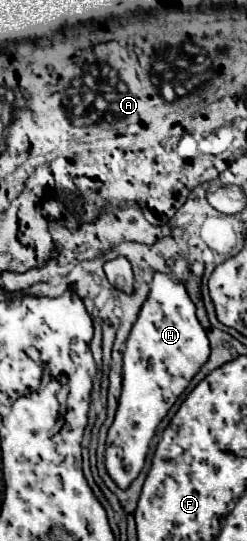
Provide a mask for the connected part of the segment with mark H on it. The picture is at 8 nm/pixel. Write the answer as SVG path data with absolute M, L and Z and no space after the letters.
M157 271L151 281L149 295L141 305L139 317L125 343L123 389L115 421L107 435L105 467L121 489L127 489L141 473L157 425L197 375L197 371L205 365L209 351L207 333L195 317L195 305L187 295L185 285L171 273Z

